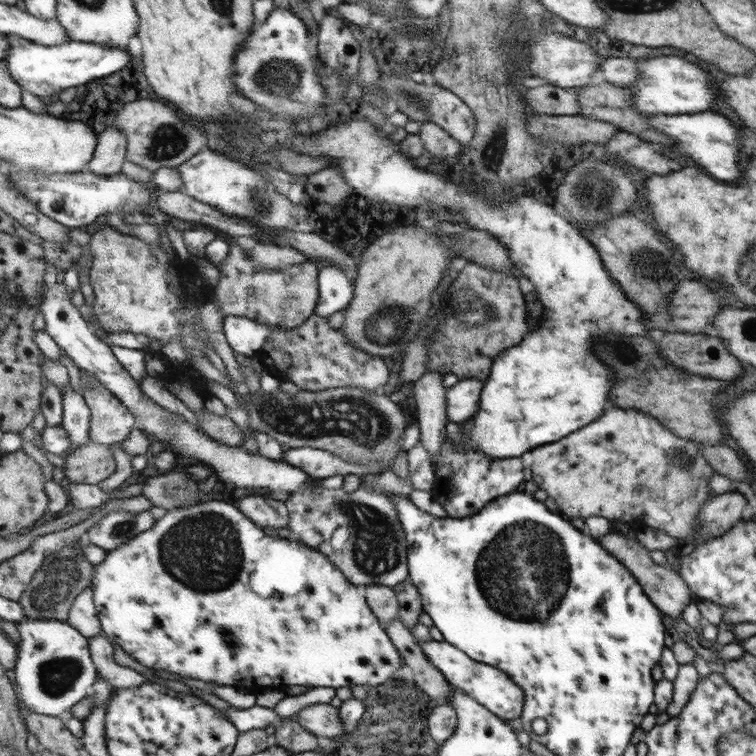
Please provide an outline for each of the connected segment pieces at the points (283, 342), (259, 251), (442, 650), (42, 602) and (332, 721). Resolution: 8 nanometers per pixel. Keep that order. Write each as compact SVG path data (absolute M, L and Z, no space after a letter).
M313 314L302 328L294 331L275 325L270 327L272 336L254 357L259 359L264 372L275 376L279 382L292 382L303 390L312 392L344 387L376 392L375 388L380 388L388 382L390 372L380 357L371 356L352 346L344 336L343 328L332 328L328 317L322 318Z
M262 243L254 246L252 251L249 252L249 256L251 256L251 259L258 263L260 267L267 268L268 270L284 269L306 260L304 253L297 249L294 250L294 248Z
M430 639L430 641L417 641L417 644L422 648L422 654L440 670L449 684L462 689L466 694L470 694L472 698L494 713L495 716L506 721L515 720L522 716L525 694L519 685L502 669L472 660L472 657L469 657L467 653L446 641Z
M86 532L74 544L66 546L64 550L46 559L44 567L36 573L34 581L21 600L27 620L69 620L78 596L95 582L96 565L92 564L84 554L84 547L92 543L90 534Z
M326 703L306 706L295 716L297 717L297 722L307 732L314 734L316 737L337 739L352 732L343 728L340 718L338 718L338 710L334 706L328 706Z

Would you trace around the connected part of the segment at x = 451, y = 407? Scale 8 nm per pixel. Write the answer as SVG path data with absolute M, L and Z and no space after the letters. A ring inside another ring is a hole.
M463 379L446 391L447 420L450 422L465 422L474 417L480 403L480 393L484 380Z

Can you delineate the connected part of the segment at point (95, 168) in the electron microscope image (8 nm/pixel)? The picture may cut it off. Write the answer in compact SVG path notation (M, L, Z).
M116 126L107 127L100 134L99 150L96 151L96 158L92 160L91 172L102 176L120 174L128 160L128 145L130 138L126 132Z

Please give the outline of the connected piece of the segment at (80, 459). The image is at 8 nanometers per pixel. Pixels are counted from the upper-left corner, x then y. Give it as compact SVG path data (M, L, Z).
M88 443L66 455L66 477L78 484L100 484L119 470L119 461L111 445Z

